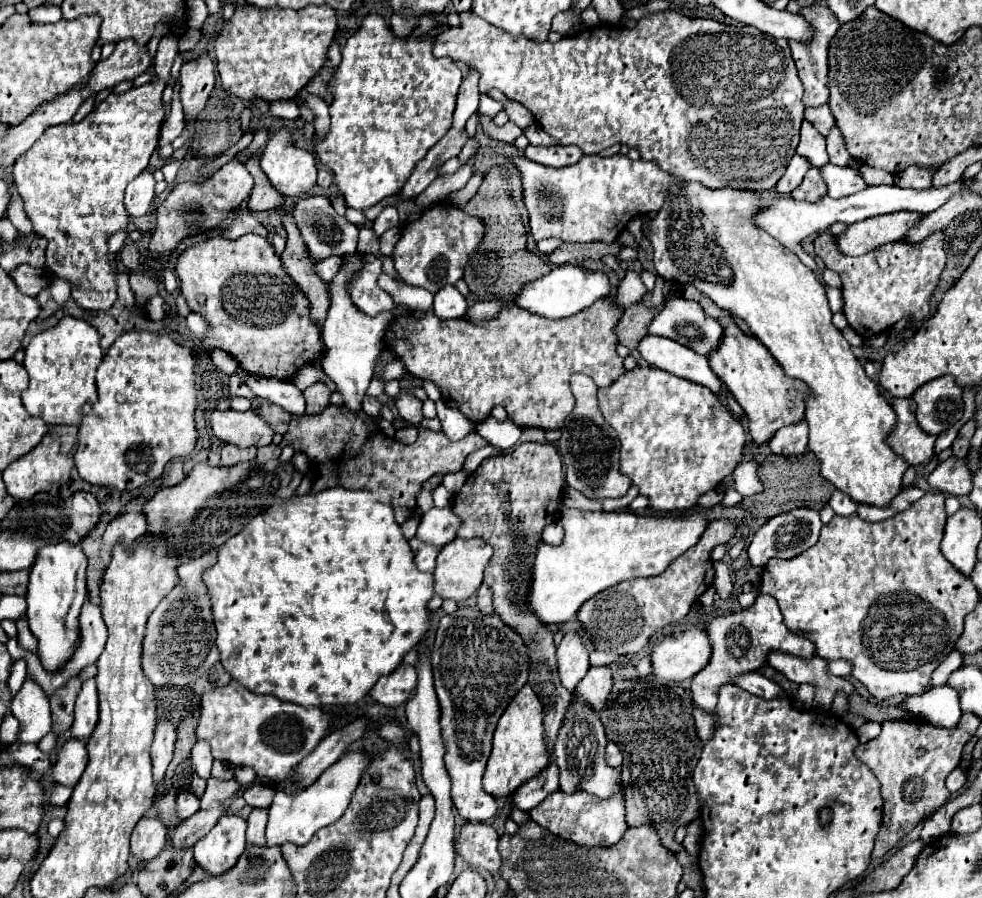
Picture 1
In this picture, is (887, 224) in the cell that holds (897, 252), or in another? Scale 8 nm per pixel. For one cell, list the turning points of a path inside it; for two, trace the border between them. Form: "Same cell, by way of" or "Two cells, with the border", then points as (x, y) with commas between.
Two cells, with the border (835, 236), (838, 251), (852, 257), (865, 255), (882, 245), (902, 240)

